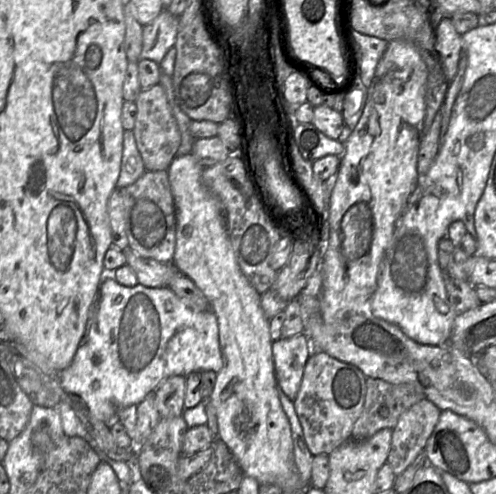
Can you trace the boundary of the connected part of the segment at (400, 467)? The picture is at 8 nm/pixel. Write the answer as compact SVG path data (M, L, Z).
M424 398L406 410L393 428L387 462L396 476L403 473L425 449L441 415L441 410Z

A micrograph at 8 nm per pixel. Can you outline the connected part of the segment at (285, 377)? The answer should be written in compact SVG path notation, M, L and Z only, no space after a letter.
M304 333L280 338L272 343L277 385L292 401L297 396L304 368L311 354L312 346Z

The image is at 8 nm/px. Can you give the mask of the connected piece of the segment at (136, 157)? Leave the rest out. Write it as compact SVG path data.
M124 130L123 152L117 188L133 184L146 171L132 130Z

